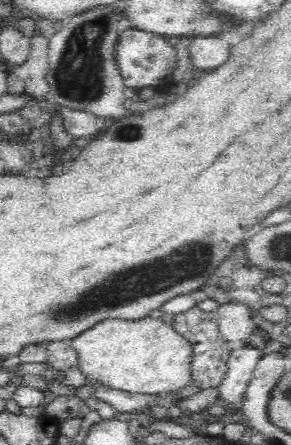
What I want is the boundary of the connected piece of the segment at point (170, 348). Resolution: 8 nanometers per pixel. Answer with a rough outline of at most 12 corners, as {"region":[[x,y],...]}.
{"region":[[105,320],[71,340],[89,381],[162,396],[193,382],[172,324]]}

